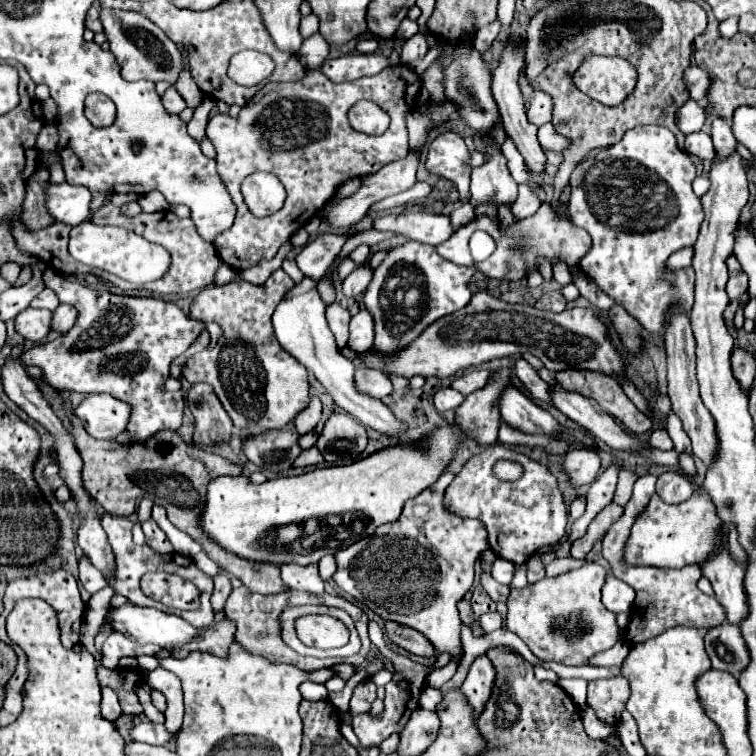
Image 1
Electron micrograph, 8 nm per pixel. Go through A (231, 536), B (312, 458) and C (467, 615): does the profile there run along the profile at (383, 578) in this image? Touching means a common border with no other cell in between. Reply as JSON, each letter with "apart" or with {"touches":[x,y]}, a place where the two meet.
{"A":{"touches":[401,510]},"B":"apart","C":{"touches":[459,612]}}

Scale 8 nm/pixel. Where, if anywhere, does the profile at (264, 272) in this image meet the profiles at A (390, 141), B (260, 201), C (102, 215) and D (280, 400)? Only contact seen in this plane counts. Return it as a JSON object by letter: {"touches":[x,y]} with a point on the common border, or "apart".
{"A":{"touches":[264,259]},"B":"apart","C":"apart","D":{"touches":[264,281]}}

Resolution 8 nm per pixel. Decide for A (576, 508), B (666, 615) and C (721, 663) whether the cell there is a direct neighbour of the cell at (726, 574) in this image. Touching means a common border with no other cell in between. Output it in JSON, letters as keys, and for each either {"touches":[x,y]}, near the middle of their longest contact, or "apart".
{"A":"apart","B":{"touches":[722,606]},"C":{"touches":[732,623]}}

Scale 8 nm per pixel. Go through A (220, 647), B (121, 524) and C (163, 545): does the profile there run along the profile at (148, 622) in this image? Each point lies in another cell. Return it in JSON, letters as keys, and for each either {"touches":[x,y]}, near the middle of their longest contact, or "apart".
{"A":{"touches":[187,644]},"B":{"touches":[166,612]},"C":"apart"}

